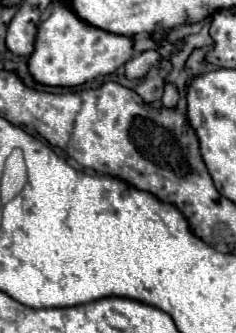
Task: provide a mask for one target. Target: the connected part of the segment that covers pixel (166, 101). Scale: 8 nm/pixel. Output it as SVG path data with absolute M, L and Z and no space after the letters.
M166 85L164 87L164 97L162 97L162 105L164 107L176 107L178 105L178 99L180 99L180 95L178 95L178 91L172 87L172 85Z

